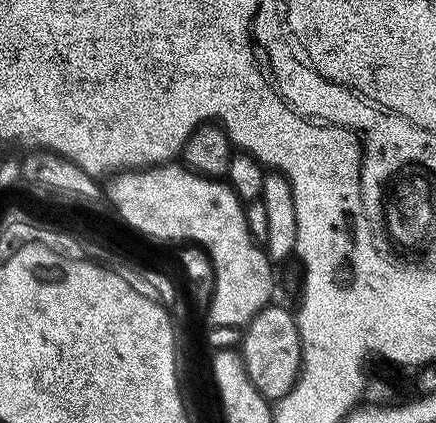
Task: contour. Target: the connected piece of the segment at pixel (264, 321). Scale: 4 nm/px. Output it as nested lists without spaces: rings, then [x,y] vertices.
[[[263,308],[243,329],[238,353],[244,361],[250,382],[269,402],[281,400],[296,384],[302,366],[302,342],[296,325],[296,317],[284,308]]]

